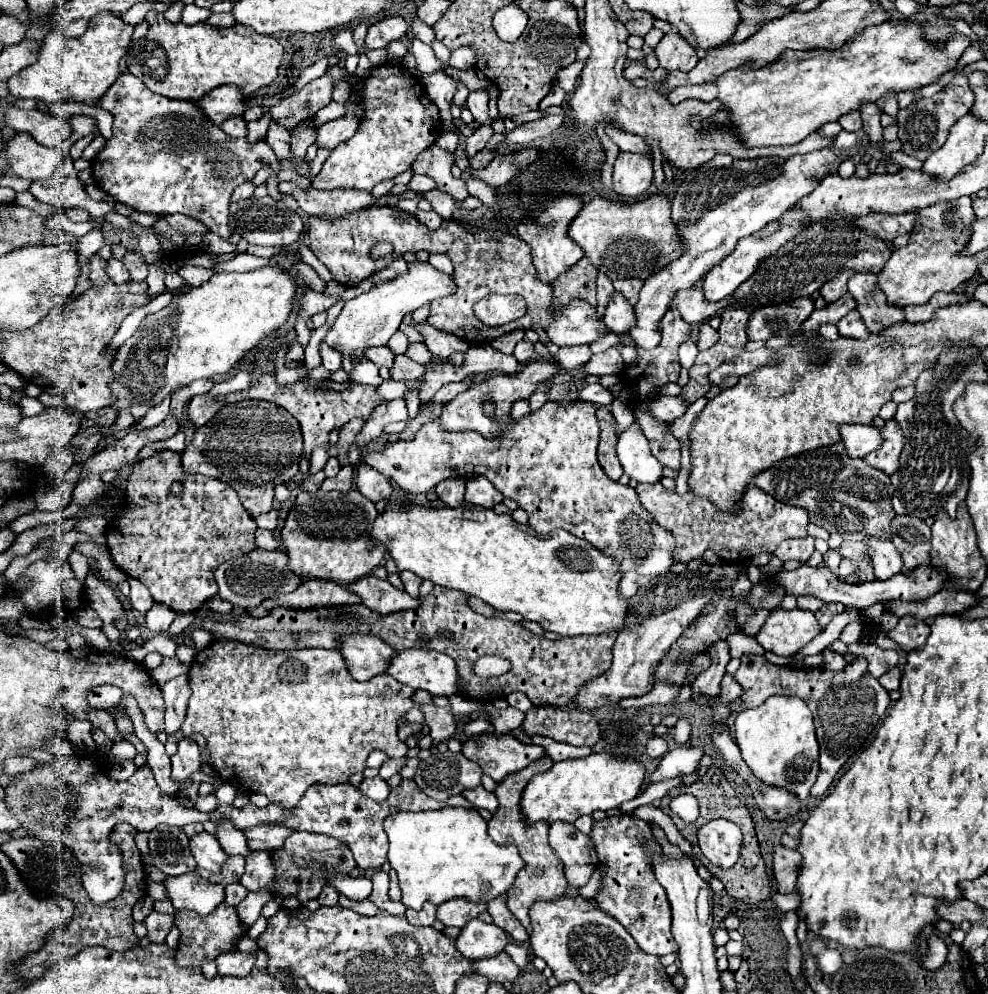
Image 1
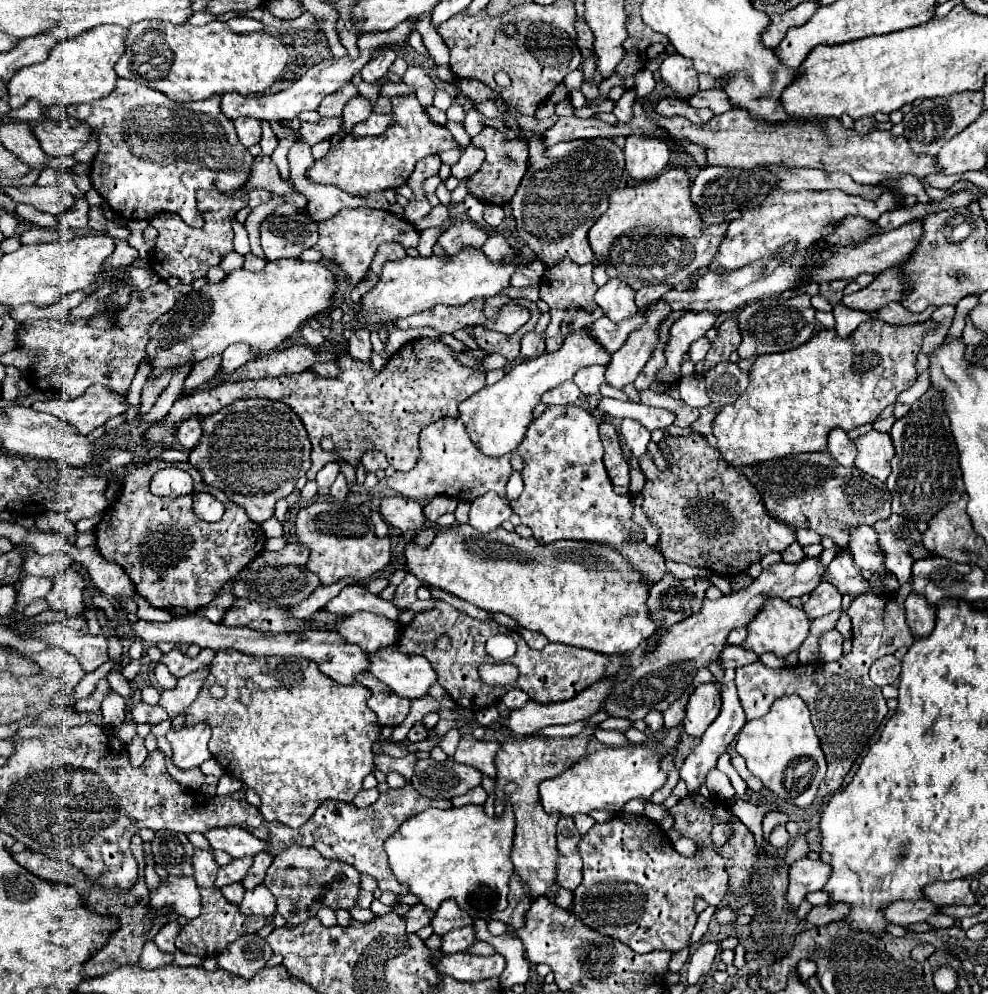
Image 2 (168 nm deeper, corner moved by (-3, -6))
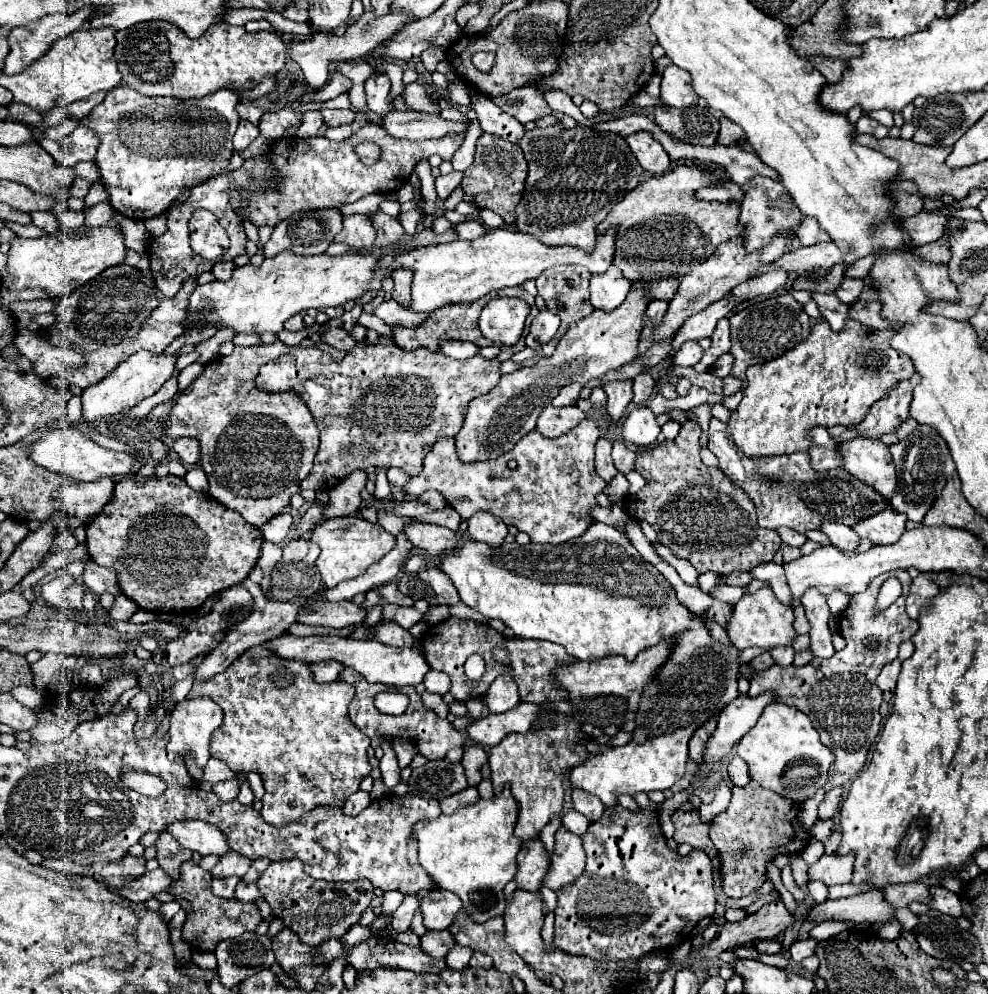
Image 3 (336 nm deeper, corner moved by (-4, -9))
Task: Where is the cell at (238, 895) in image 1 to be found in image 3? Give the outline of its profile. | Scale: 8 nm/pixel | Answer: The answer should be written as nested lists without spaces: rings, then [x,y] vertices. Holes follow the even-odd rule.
[[[229,876],[229,878],[213,878],[213,892],[221,898],[233,898],[235,894],[235,886],[239,884],[237,876]]]

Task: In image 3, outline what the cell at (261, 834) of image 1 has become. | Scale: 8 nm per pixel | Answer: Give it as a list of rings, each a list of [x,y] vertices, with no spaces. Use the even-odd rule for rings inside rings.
[[[201,820],[173,822],[173,826],[167,826],[165,830],[171,832],[181,846],[193,852],[199,852],[201,856],[207,856],[207,854],[221,856],[229,850],[225,834],[221,834],[217,826],[209,826],[207,822],[201,822]]]

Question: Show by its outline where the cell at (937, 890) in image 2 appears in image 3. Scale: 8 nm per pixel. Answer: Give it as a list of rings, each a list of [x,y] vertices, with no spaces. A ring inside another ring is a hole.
[[[893,884],[885,886],[883,898],[891,906],[907,906],[909,902],[929,900],[929,888],[925,884]]]

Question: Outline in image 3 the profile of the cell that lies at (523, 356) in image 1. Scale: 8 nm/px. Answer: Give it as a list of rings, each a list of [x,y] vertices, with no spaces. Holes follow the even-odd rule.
[[[539,310],[539,314],[533,318],[531,330],[529,330],[527,338],[525,338],[527,346],[537,350],[537,352],[541,352],[541,346],[555,336],[557,328],[559,328],[557,314],[549,312],[549,310]]]

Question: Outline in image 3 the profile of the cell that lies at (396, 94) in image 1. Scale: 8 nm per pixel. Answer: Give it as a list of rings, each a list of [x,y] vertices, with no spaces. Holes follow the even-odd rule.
[[[368,123],[357,134],[341,140],[331,142],[323,136],[315,138],[299,138],[287,136],[281,140],[275,140],[267,152],[267,158],[273,162],[275,172],[275,184],[247,184],[245,190],[251,192],[251,196],[243,202],[243,198],[237,192],[237,186],[231,188],[231,206],[241,214],[243,220],[249,220],[255,226],[277,226],[281,220],[289,218],[291,214],[299,210],[313,210],[313,208],[341,208],[345,204],[357,202],[359,198],[367,194],[389,194],[399,190],[403,184],[407,184],[415,164],[419,160],[429,158],[431,154],[439,154],[443,160],[451,160],[453,154],[461,148],[465,140],[465,134],[449,134],[439,140],[399,140],[389,136],[381,126]],[[361,142],[375,142],[381,146],[383,156],[377,166],[363,166],[355,146]]]

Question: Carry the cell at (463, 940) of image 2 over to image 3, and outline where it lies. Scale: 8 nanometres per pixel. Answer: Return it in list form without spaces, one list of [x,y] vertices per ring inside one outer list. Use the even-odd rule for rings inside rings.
[[[429,930],[419,940],[421,940],[421,950],[425,950],[425,954],[429,954],[429,956],[433,956],[437,960],[445,958],[447,950],[455,944],[449,930],[441,930],[441,932]]]

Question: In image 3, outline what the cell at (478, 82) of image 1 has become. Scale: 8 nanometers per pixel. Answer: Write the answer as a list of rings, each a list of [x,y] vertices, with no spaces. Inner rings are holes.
[[[555,124],[547,128],[526,131],[521,146],[529,162],[529,174],[527,174],[523,200],[515,210],[517,230],[523,234],[531,234],[549,246],[569,244],[591,252],[597,240],[597,226],[601,224],[601,220],[605,220],[609,210],[615,206],[615,196],[619,202],[629,190],[635,190],[635,186],[643,178],[643,168],[633,158],[629,144],[619,134],[603,132],[603,140],[601,140],[601,132],[593,128],[575,126],[571,130],[565,130],[563,126]]]

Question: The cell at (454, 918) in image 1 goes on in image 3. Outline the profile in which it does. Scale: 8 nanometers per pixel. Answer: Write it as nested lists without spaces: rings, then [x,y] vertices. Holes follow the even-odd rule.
[[[431,890],[425,898],[421,898],[425,926],[429,930],[449,928],[461,906],[461,900],[455,894],[449,894],[449,890]]]

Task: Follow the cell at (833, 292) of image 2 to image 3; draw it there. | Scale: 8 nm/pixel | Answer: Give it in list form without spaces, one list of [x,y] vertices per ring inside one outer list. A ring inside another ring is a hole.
[[[837,264],[829,270],[829,274],[825,278],[819,278],[819,280],[803,278],[803,282],[793,282],[793,288],[795,290],[807,290],[807,292],[835,292],[837,286],[841,284],[843,272],[845,272],[843,264]]]

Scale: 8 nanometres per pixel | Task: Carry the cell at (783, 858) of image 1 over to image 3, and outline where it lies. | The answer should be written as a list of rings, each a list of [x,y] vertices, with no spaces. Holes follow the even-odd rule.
[[[853,852],[845,856],[823,854],[813,866],[809,866],[809,878],[821,880],[827,886],[847,884],[851,882],[851,874],[853,874],[853,860],[855,860]]]

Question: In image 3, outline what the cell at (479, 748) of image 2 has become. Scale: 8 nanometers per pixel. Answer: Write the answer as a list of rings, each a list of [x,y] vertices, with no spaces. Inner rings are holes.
[[[345,668],[341,672],[341,678],[343,682],[355,686],[355,698],[351,700],[349,704],[349,718],[353,720],[353,724],[369,738],[375,738],[375,736],[393,736],[393,738],[405,738],[405,740],[413,740],[419,754],[429,758],[429,760],[437,760],[437,758],[445,758],[445,754],[455,748],[455,746],[465,746],[467,744],[467,738],[453,728],[453,724],[445,718],[437,718],[437,714],[433,714],[433,710],[425,708],[423,702],[421,702],[421,696],[415,692],[413,686],[403,686],[403,688],[397,688],[397,692],[403,692],[409,696],[409,708],[401,714],[401,716],[389,716],[389,714],[381,714],[377,712],[377,708],[373,706],[373,696],[377,692],[393,692],[393,690],[387,690],[385,684],[369,684],[365,682],[365,678],[361,678],[361,674],[357,674],[353,668]]]

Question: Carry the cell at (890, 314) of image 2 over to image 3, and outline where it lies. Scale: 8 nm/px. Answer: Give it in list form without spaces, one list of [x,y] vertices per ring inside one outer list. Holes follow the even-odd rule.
[[[857,300],[855,304],[851,304],[849,308],[849,318],[865,324],[867,328],[873,328],[873,330],[891,330],[891,324],[885,322],[881,316],[879,316],[879,310],[881,310],[881,304],[877,300],[873,302],[865,302],[865,300]]]

